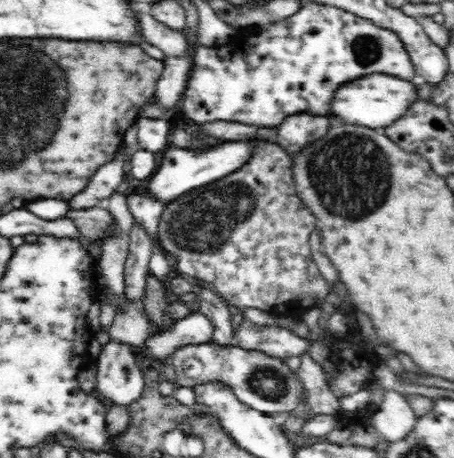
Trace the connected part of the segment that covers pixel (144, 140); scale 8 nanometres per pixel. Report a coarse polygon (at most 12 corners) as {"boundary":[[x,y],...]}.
{"boundary":[[139,117],[138,142],[158,154],[168,144],[171,118]]}

